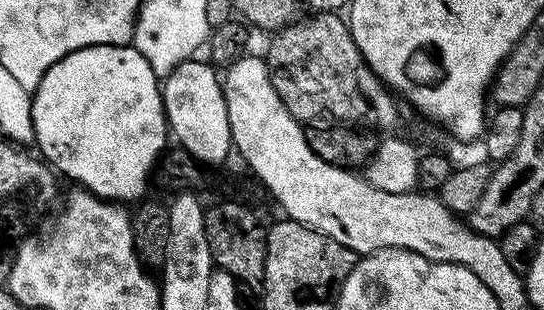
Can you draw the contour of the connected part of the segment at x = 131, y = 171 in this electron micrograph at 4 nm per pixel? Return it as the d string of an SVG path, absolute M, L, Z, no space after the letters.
M125 44L88 46L76 50L56 62L44 78L40 78L40 86L32 94L30 105L34 144L47 165L53 166L59 173L62 171L68 179L78 183L75 185L102 200L138 202L145 197L142 195L146 192L146 183L150 178L152 180L152 173L168 148L168 125L160 77L153 72L144 54Z

